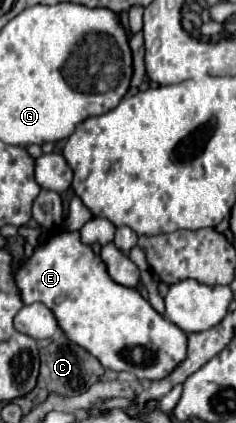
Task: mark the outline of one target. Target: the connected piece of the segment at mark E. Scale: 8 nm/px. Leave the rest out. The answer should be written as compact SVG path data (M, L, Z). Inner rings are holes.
M76 231L56 233L48 237L40 247L36 247L28 263L16 269L16 283L22 291L24 303L40 301L48 305L68 339L98 357L106 369L130 371L138 379L156 381L164 379L164 375L170 375L184 361L184 355L188 351L188 335L180 327L164 319L164 315L154 311L152 305L136 289L114 283L106 273L104 261L80 241L80 235Z

